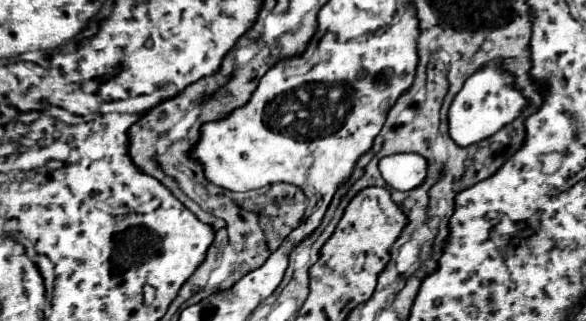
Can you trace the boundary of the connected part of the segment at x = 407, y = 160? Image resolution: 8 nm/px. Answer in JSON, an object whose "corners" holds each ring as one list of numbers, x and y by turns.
{"corners":[[397,153,379,161,383,179,397,191,411,191,427,177,427,159,419,153]]}

